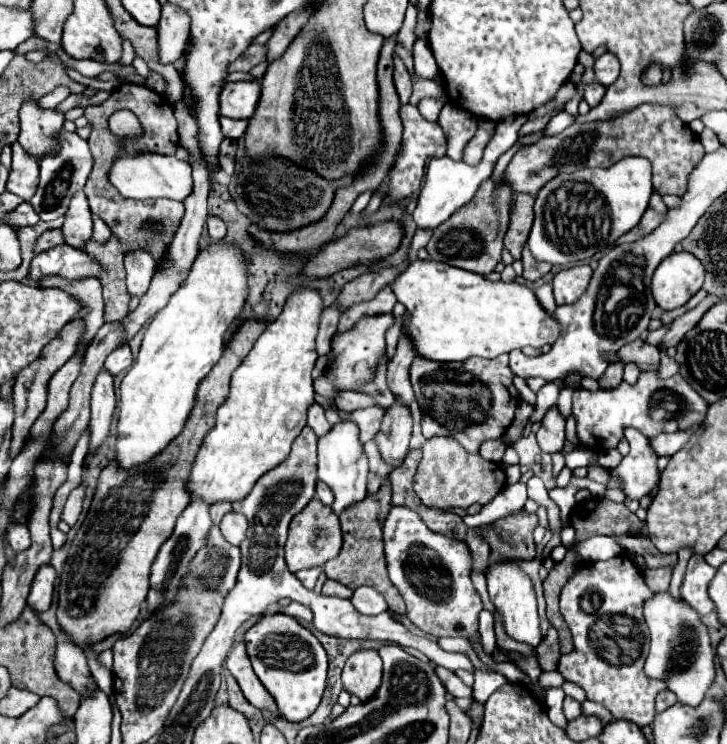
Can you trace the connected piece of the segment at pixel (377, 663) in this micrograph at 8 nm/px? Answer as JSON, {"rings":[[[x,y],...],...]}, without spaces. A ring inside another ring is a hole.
{"rings":[[[361,649],[355,651],[343,667],[343,687],[357,695],[361,701],[367,701],[381,683],[381,657],[377,651]]]}

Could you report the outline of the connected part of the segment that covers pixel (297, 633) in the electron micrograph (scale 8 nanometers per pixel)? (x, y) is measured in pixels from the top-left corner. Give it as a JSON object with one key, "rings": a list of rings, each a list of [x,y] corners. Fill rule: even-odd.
{"rings":[[[275,613],[275,615],[263,615],[259,619],[259,623],[253,625],[245,633],[245,643],[247,643],[247,655],[251,659],[253,671],[259,677],[259,681],[263,683],[263,687],[275,699],[279,715],[285,717],[287,721],[295,721],[295,723],[307,719],[319,707],[323,691],[325,691],[325,681],[327,681],[327,653],[325,653],[323,645],[319,643],[319,639],[309,629],[299,625],[297,619],[293,619],[291,615]]]}

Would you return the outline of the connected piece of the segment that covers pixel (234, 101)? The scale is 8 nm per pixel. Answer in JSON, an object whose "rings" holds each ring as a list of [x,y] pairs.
{"rings":[[[239,81],[227,83],[219,95],[221,115],[231,119],[249,119],[259,101],[259,83],[257,81]]]}

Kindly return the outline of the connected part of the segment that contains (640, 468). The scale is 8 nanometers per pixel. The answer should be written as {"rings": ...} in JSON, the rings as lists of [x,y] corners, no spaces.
{"rings":[[[625,429],[625,439],[631,445],[631,451],[623,461],[609,471],[607,487],[621,489],[629,499],[639,501],[645,495],[651,495],[659,485],[658,456],[649,439],[637,429]]]}

